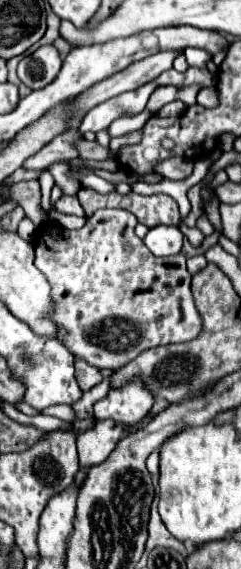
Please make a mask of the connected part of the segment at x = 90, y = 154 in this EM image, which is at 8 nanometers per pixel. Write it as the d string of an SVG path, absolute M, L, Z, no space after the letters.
M78 139L76 149L78 149L80 159L98 159L98 161L102 161L102 159L108 159L108 155L110 155L110 149L104 149L98 143L86 141L86 139Z

